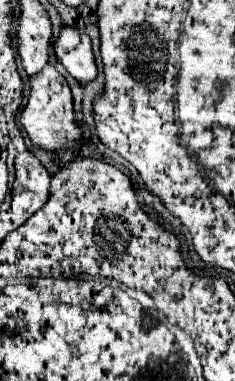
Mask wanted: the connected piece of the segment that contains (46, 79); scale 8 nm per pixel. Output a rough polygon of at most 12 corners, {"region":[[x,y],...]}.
{"region":[[53,66],[29,78],[19,122],[49,152],[81,138],[71,90]]}

